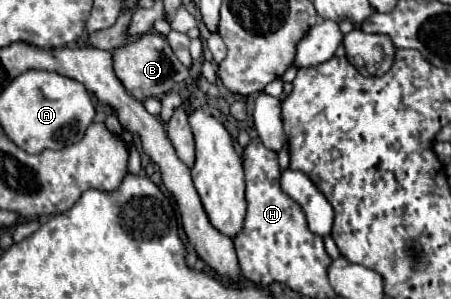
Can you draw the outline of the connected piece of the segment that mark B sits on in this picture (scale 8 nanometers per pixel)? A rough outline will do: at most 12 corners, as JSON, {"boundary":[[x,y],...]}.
{"boundary":[[145,33],[113,53],[137,101],[163,97],[189,77],[167,39]]}

